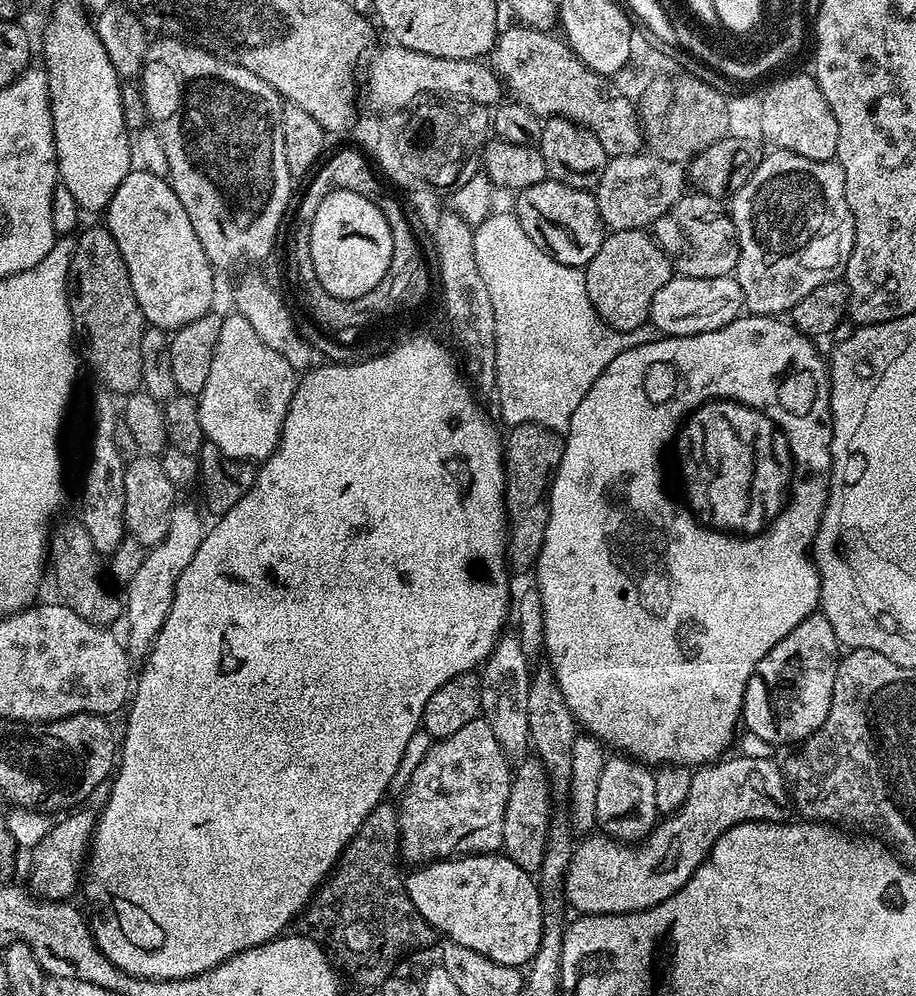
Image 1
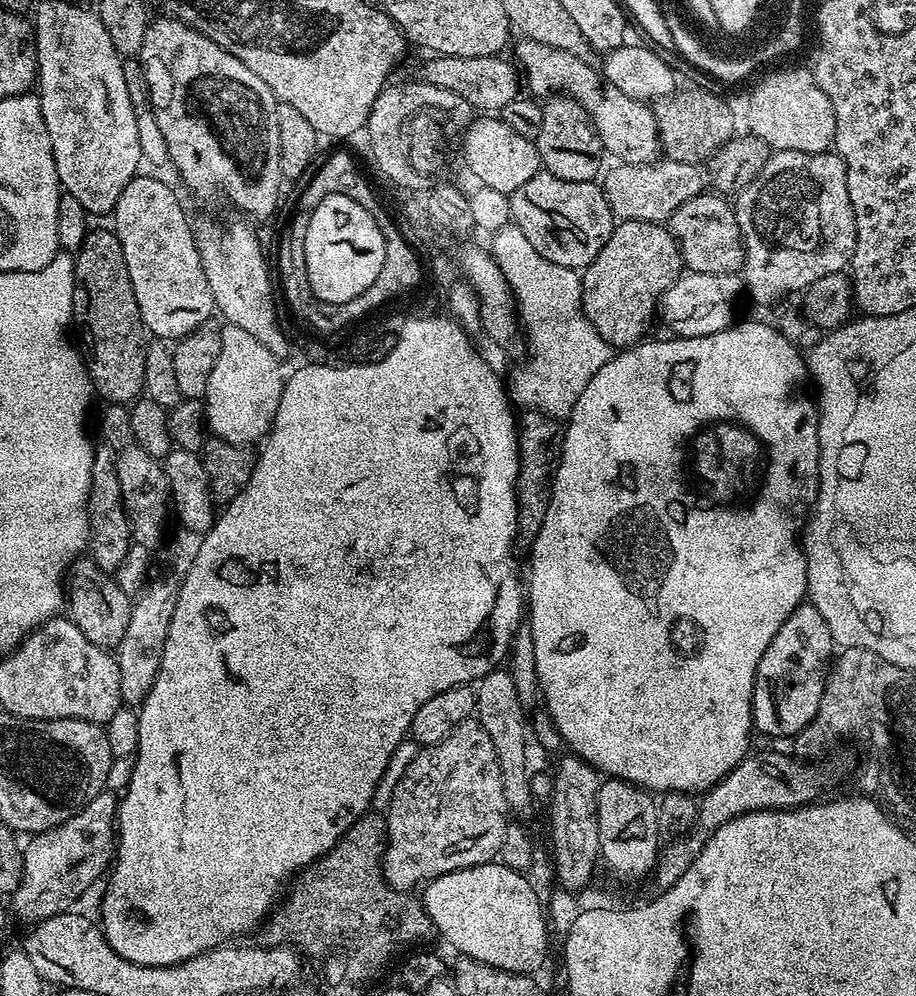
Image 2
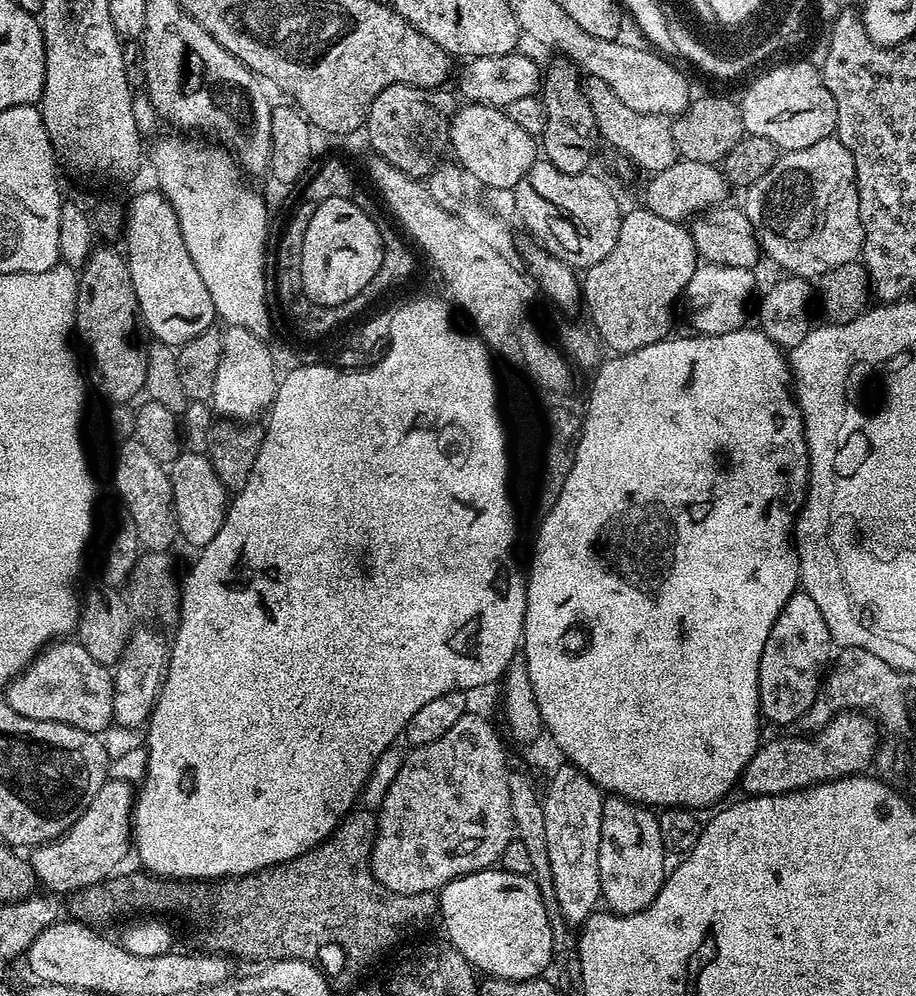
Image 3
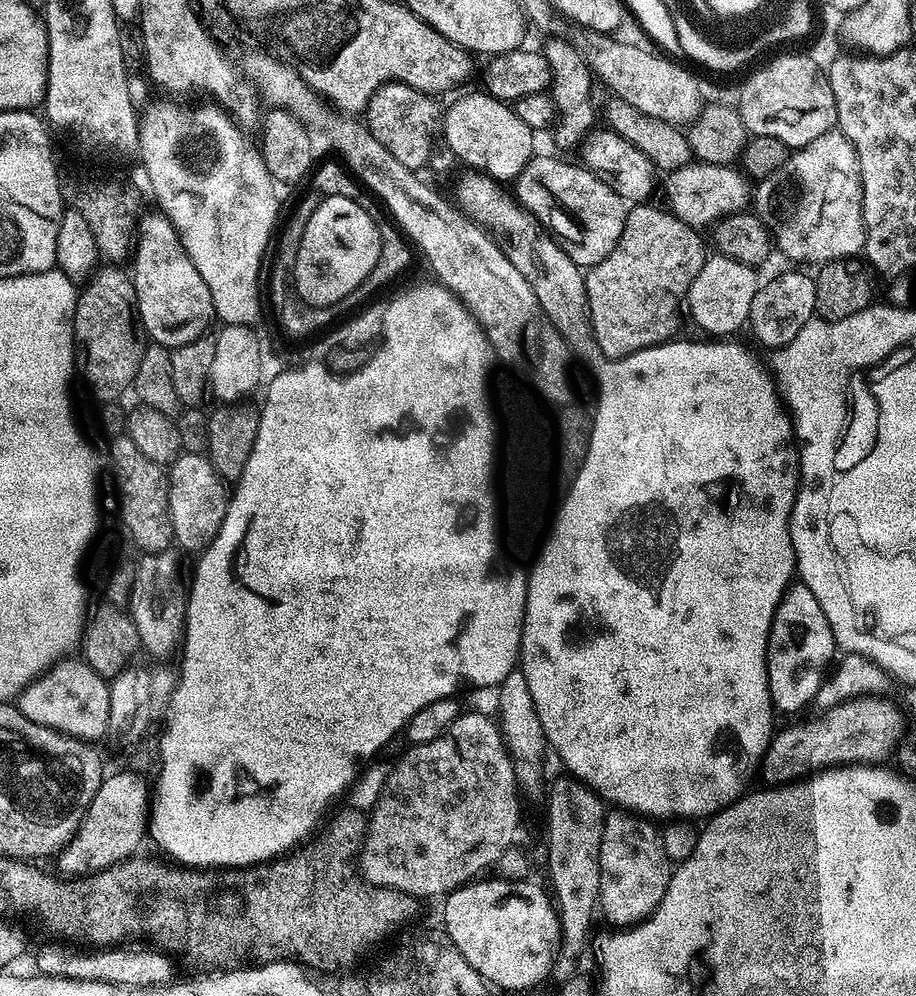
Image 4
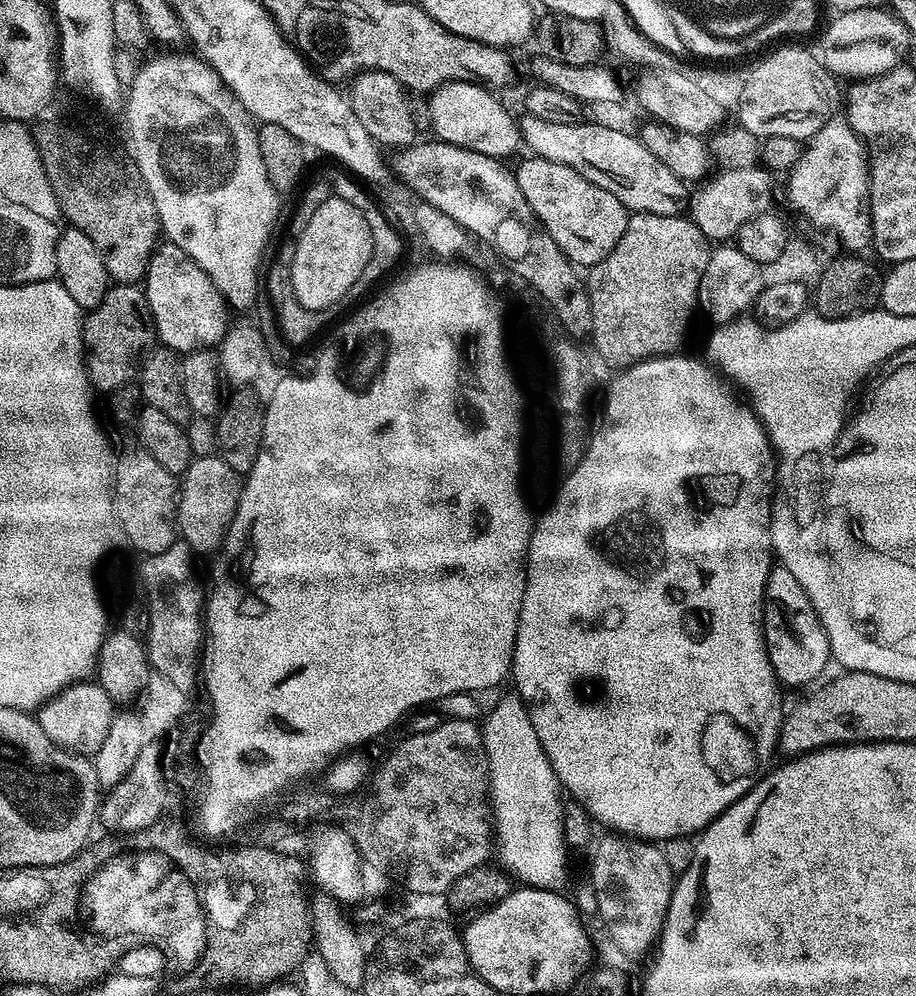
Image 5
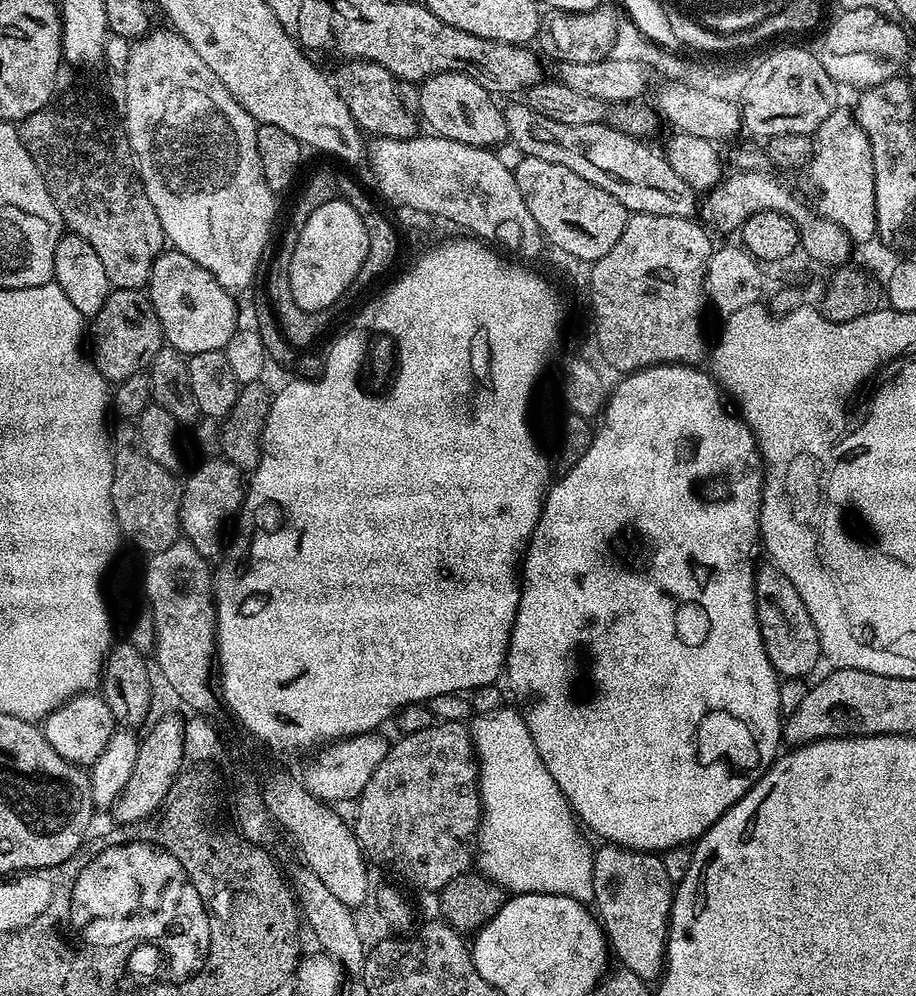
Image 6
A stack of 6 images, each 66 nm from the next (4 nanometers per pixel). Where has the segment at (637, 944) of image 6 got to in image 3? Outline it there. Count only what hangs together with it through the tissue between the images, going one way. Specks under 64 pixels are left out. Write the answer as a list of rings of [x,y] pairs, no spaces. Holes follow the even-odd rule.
[[[609,795],[604,801],[598,851],[600,895],[607,911],[618,916],[629,916],[648,908],[650,902],[658,898],[670,871],[669,865],[664,865],[664,856],[666,849],[657,813],[651,807],[636,804],[624,796]]]

